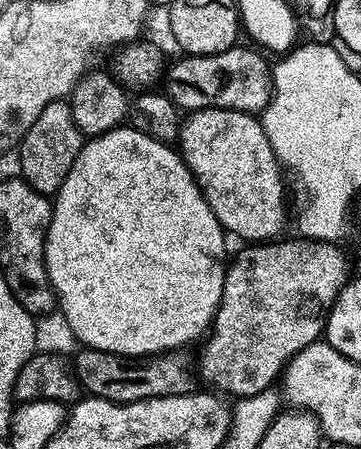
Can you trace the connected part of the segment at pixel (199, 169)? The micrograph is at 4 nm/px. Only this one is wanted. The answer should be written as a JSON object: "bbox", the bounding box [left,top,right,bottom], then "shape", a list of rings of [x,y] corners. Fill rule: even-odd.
{"bbox":[178,109,284,243],"shape":[[[198,109],[183,118],[180,127],[178,152],[192,172],[196,186],[202,191],[210,211],[229,234],[241,237],[244,243],[264,243],[281,236],[280,220],[284,217],[284,189],[280,186],[282,166],[276,160],[266,139],[264,122],[259,116],[237,109]]]}

